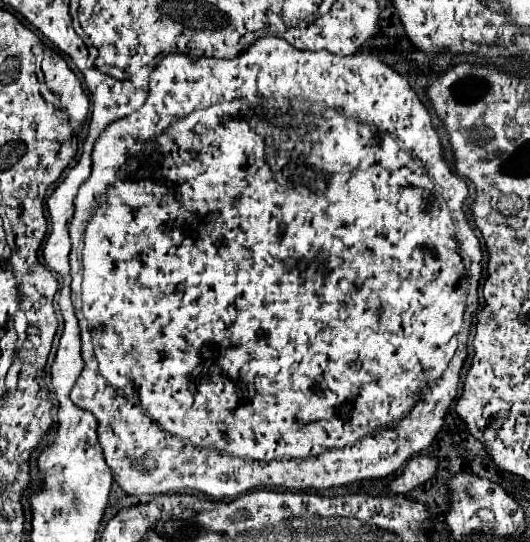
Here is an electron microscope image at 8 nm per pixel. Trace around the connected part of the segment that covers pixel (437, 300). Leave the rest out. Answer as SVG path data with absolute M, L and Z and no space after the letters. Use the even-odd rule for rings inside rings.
M265 36L265 38L259 38L259 40L257 40L257 42L255 42L255 44L251 44L251 46L249 46L249 48L247 48L247 50L245 50L245 52L241 52L241 54L239 54L239 56L237 56L237 58L231 58L231 60L219 60L219 58L205 58L205 56L203 56L203 58L189 58L189 56L185 56L185 54L167 54L167 56L165 56L165 58L163 58L163 60L161 60L161 62L159 62L159 66L157 66L157 68L155 68L155 70L153 70L153 74L151 74L151 82L149 82L149 98L147 98L147 102L145 102L145 104L143 104L143 106L141 106L141 108L139 108L139 110L137 110L137 112L133 112L133 114L129 114L129 116L125 116L125 118L121 118L121 120L117 120L117 122L113 122L113 124L109 124L109 126L107 126L107 128L105 128L105 130L103 130L103 132L101 132L101 136L99 136L99 138L97 138L97 142L95 142L95 148L93 148L93 172L91 172L91 176L89 176L89 180L87 180L87 182L83 182L83 184L81 184L81 188L79 188L79 194L77 194L77 202L75 202L75 216L73 216L73 220L71 220L71 226L69 226L69 234L71 234L71 242L73 242L73 248L71 248L71 278L73 278L73 282L71 282L71 300L73 300L73 304L75 304L75 312L79 312L79 310L81 310L81 300L83 300L83 314L85 314L85 318L87 318L87 322L89 322L89 330L91 330L91 338L83 338L83 342L85 342L85 344L83 344L83 350L81 350L81 354L83 354L83 362L85 362L85 368L83 368L83 372L81 372L81 376L79 376L79 378L77 378L77 382L75 382L75 386L73 386L73 390L71 390L71 400L73 400L73 402L75 402L75 404L77 404L77 406L79 406L79 408L83 408L83 410L89 410L89 412L93 412L93 416L95 416L95 418L97 418L97 422L99 422L99 428L97 428L97 436L99 436L99 444L101 444L101 448L103 448L103 452L105 452L105 460L107 460L107 464L109 464L109 468L111 468L111 474L113 474L113 478L115 478L115 482L117 482L117 484L119 484L119 486L121 486L121 488L123 488L123 490L125 490L125 492L127 492L127 494L129 494L129 496L139 496L139 494L173 494L173 492L177 492L177 494L185 494L185 492L201 492L201 494L205 494L205 496L209 496L209 498L213 498L213 500L223 500L223 498L235 498L235 496L239 496L239 494L243 494L243 492L249 492L249 490L255 490L255 488L283 488L283 490L321 490L321 488L331 488L331 486L345 486L345 484L351 484L351 482L357 482L357 480L369 480L369 478L385 478L385 476L389 476L389 474L393 474L393 472L395 472L395 470L399 470L399 468L401 468L401 466L403 466L403 464L405 464L405 462L407 462L407 460L409 460L409 458L411 458L411 456L413 456L413 454L419 454L419 452L421 452L421 450L425 450L425 448L427 448L427 446L429 446L429 444L431 444L431 442L433 442L433 438L435 438L435 436L437 436L437 432L439 432L439 430L441 430L441 426L443 426L443 416L445 416L445 412L447 412L447 408L449 408L449 404L451 404L451 402L453 402L453 398L455 398L455 396L457 396L457 382L459 382L459 370L461 370L461 366L463 366L463 362L465 362L465 356L467 356L467 344L465 344L465 342L467 342L467 336L469 336L469 326L471 326L471 318L473 318L473 315L474 315L474 314L475 314L475 313L476 313L476 312L477 312L477 310L478 310L478 309L479 309L479 305L478 305L478 304L477 304L477 303L478 303L478 297L477 297L477 296L478 296L478 284L479 284L479 278L481 278L481 260L483 260L483 254L481 254L481 248L479 248L479 240L477 240L477 236L475 236L475 232L473 232L473 230L471 230L471 228L469 228L469 224L467 224L467 218L465 218L465 214L463 214L463 210L461 210L461 206L463 206L463 200L465 200L465 198L467 198L467 184L465 184L465 182L463 182L463 180L461 180L461 178L459 178L459 176L455 176L455 174L453 174L453 172L451 172L451 170L449 170L449 166L447 166L447 162L445 162L445 158L443 158L443 156L441 156L441 142L439 142L439 136L437 136L437 132L435 132L435 130L433 130L433 126L431 126L431 118L429 118L429 112L427 112L427 108L425 108L425 106L423 106L423 104L421 104L421 100L419 100L419 98L417 98L417 94L415 94L415 92L413 92L413 90L411 90L411 86L409 86L409 82L407 82L407 80L405 80L405 78L403 78L403 76L401 76L401 74L397 74L397 72L395 72L395 70L393 70L393 68L389 68L389 66L387 66L387 64L383 64L383 62L381 62L381 60L377 60L377 58L365 58L365 56L357 56L357 54L355 54L355 56L347 56L347 58L341 58L341 56L335 56L335 54L331 54L331 52L327 52L327 50L299 50L299 48L295 48L295 46L289 46L289 44L287 44L287 42L285 42L285 40L281 40L281 38L277 38L277 36ZM253 96L255 96L255 98L261 98L261 99L262 99L262 100L260 100L260 101L261 101L261 104L263 104L263 103L264 103L264 106L261 106L261 114L257 114L257 110L253 110L253 106L245 106L245 102L231 102L231 100L239 100L239 98L253 98ZM365 122L367 122L367 124L373 124L373 126L377 126L377 128L379 128L379 130L383 130L383 132L387 132L387 134L389 134L389 138L385 138L385 134L377 134L377 130L373 130L373 126L365 126ZM135 150L139 150L139 152L137 152L137 154L135 154L135 156L133 156L133 158L129 158L129 162L127 162L127 154L129 154L129 152L135 152ZM305 168L307 168L307 170L309 170L309 176L315 176L315 178L317 178L317 180L321 180L321 182L327 182L327 188L315 188L315 186L317 186L317 182L313 182L313 180L315 180L315 178L309 178L309 176L307 176L307 170L305 170ZM191 220L193 220L193 222L195 222L195 220L201 220L201 226L203 226L203 224L205 224L205 228L199 228L199 224L197 224L197 230L189 230L189 228L187 228L187 226L193 226L193 224L191 224ZM79 252L81 252L81 254L83 254L83 290L81 290L81 254L79 254ZM173 434L177 434L177 436L181 436L181 438L185 438L185 440L191 440L191 442L193 442L193 444L195 444L195 446L193 446L193 444L191 444L191 442L183 442L183 440L173 440Z

